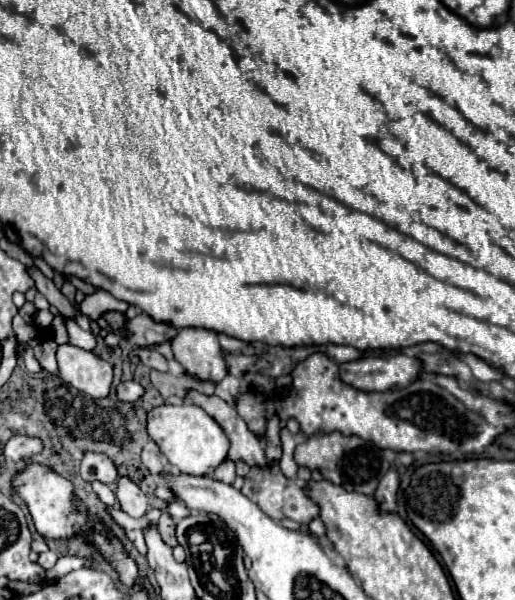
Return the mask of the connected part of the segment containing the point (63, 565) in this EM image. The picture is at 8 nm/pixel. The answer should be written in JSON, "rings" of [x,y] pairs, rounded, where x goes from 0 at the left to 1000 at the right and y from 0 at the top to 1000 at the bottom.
{"rings":[[[126,925],[118,928],[103,948],[91,952],[91,962],[103,962],[103,965],[115,965],[122,958],[130,958],[134,952],[142,948],[153,948],[153,945],[177,945],[177,928],[146,928],[146,925]]]}

